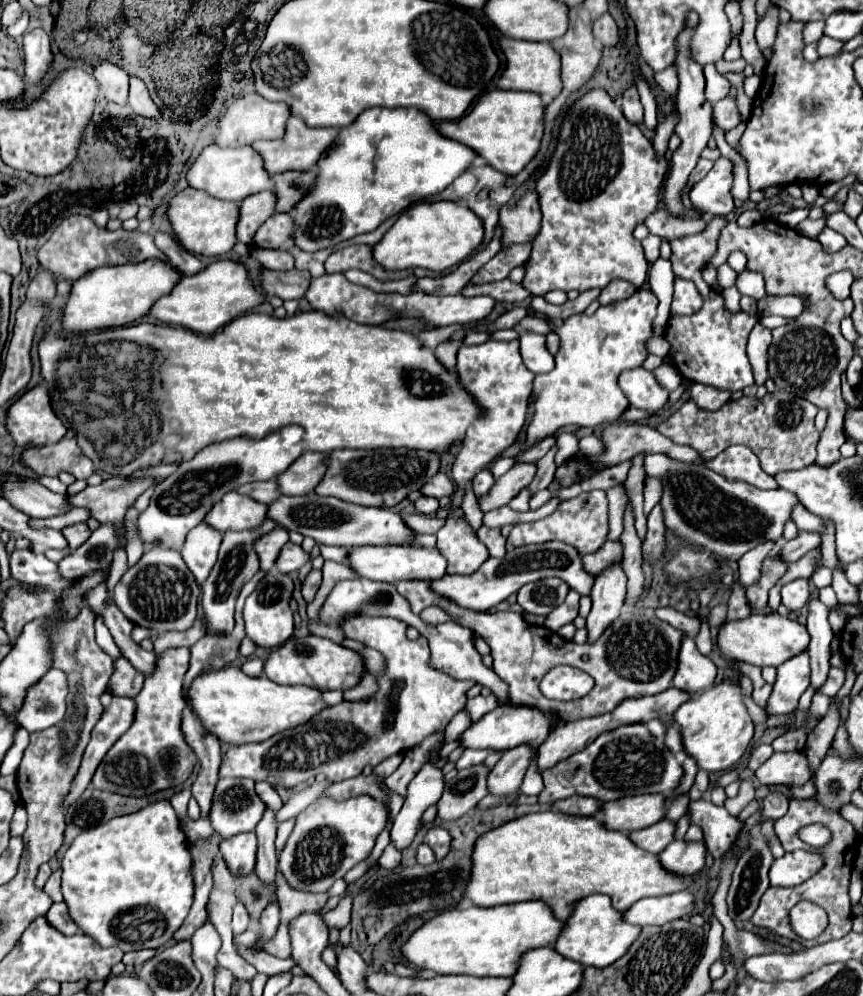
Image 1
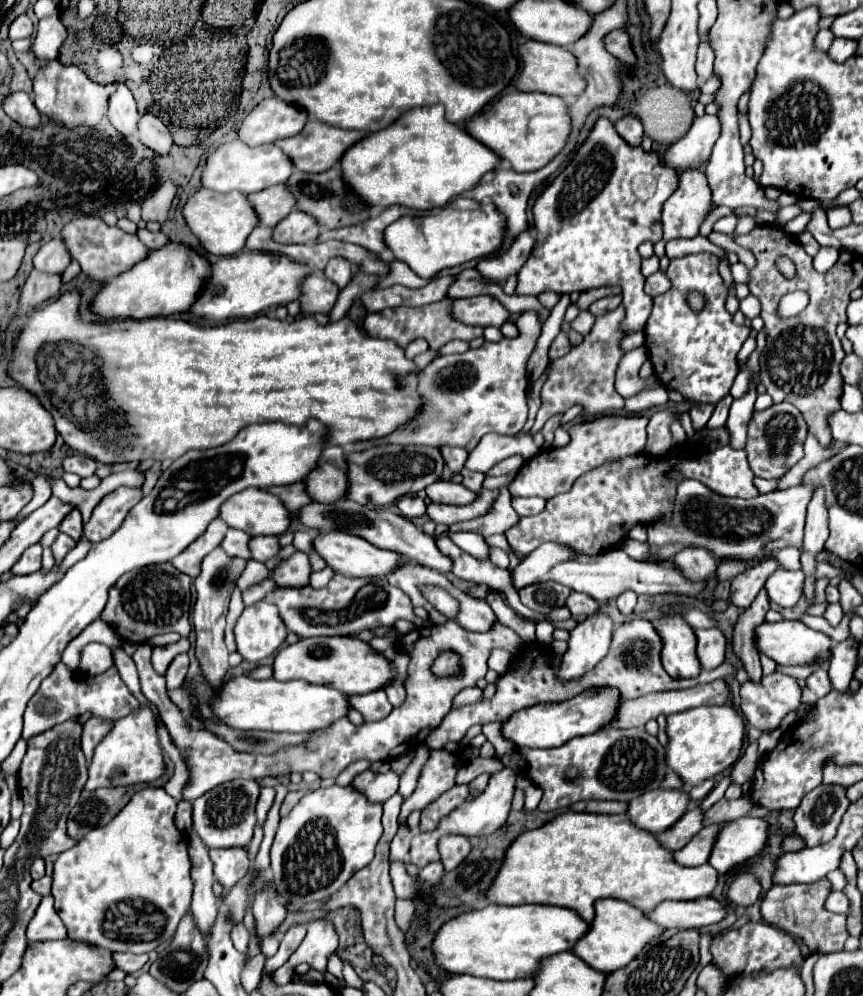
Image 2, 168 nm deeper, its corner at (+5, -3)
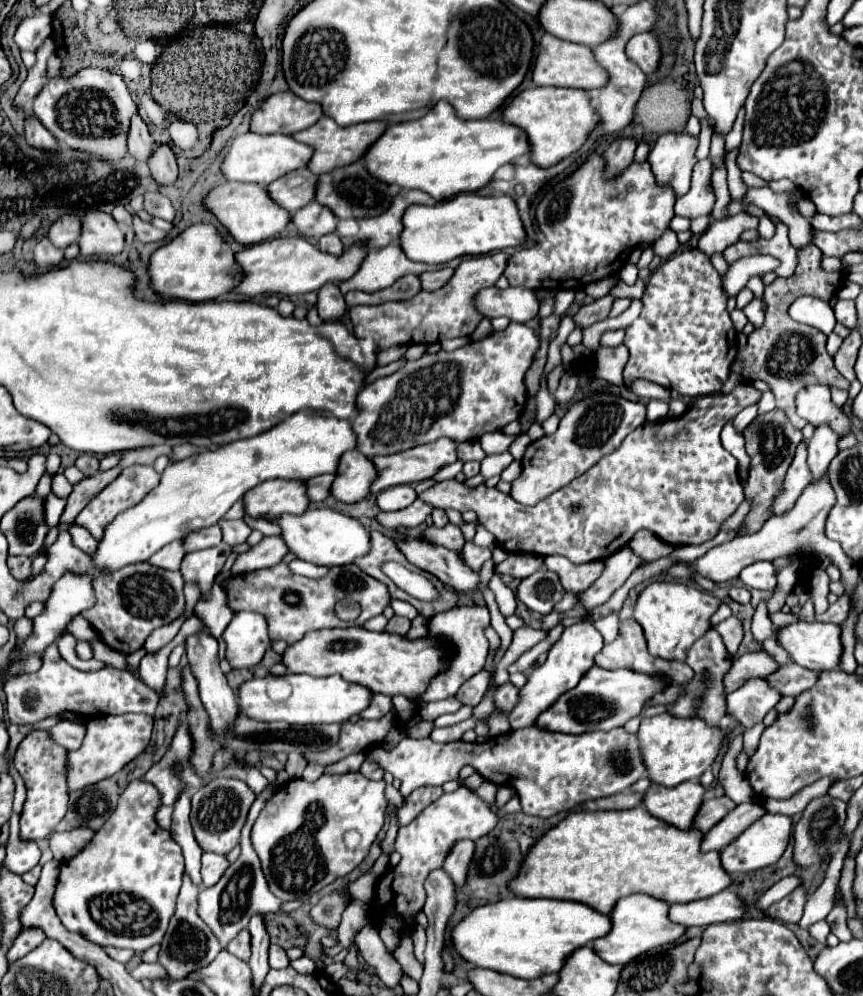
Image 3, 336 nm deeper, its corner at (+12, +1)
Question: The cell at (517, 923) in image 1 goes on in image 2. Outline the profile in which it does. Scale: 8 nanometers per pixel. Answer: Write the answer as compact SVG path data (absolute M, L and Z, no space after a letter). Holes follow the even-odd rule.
M486 905L480 911L462 913L446 921L434 941L434 963L446 973L474 975L488 979L522 979L532 977L542 957L570 951L572 945L588 931L588 923L574 911L554 905Z

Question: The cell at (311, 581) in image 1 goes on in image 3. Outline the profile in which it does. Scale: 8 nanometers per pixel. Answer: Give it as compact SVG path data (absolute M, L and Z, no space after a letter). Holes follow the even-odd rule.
M263 537L261 543L253 545L249 551L237 555L237 559L231 567L231 573L241 575L247 571L271 567L271 565L283 561L285 553L287 553L287 545L283 543L281 537Z

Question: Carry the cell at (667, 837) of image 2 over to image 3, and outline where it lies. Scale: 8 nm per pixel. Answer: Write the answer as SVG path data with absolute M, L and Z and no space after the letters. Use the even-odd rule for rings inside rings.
M727 795L715 797L715 799L707 799L707 801L703 801L703 807L699 809L693 827L699 829L699 831L703 831L703 833L707 833L713 825L717 825L735 807L737 805Z

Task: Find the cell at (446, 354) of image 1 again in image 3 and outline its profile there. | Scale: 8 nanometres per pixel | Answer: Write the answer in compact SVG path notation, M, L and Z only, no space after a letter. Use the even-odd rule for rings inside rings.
M465 441L457 445L457 455L460 461L483 461L487 455L481 451L481 445L476 442Z

